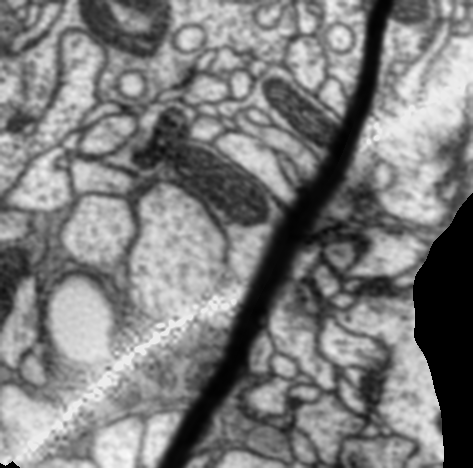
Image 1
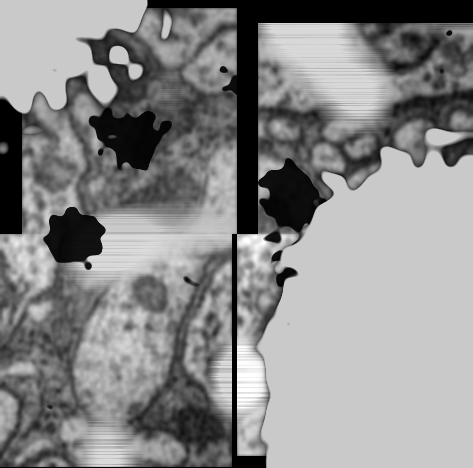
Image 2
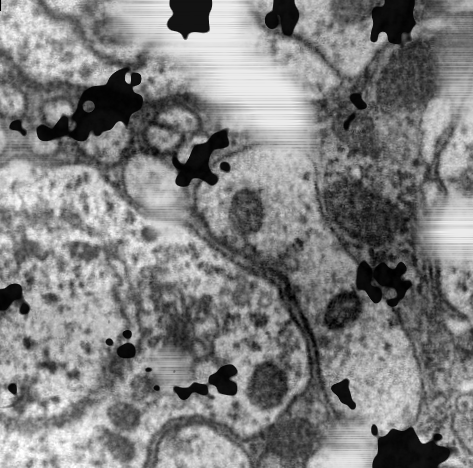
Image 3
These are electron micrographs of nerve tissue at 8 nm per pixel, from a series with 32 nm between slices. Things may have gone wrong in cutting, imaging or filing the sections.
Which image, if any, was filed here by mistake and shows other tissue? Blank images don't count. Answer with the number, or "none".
1

